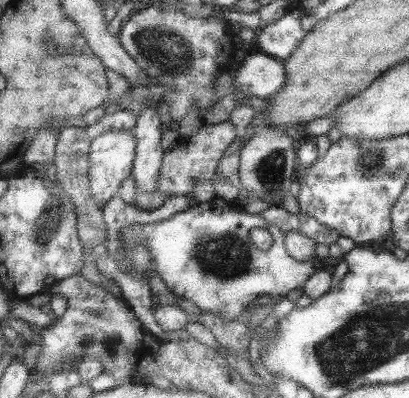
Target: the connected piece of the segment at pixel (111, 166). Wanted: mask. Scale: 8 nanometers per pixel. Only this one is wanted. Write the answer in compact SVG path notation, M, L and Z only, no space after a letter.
M125 131L106 132L93 139L89 153L91 164L88 180L92 197L95 197L98 203L105 205L108 200L117 196L117 190L121 188L123 180L131 178L137 145L138 138L133 133L126 133Z

